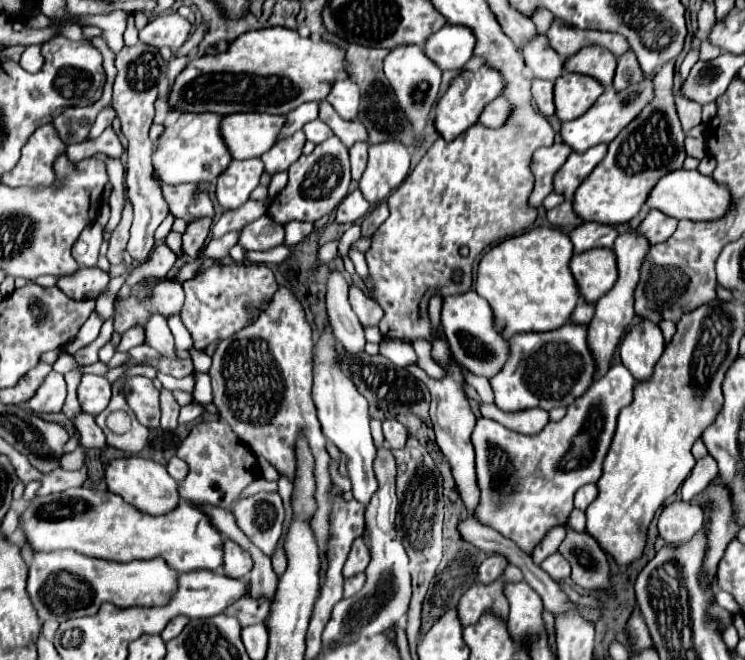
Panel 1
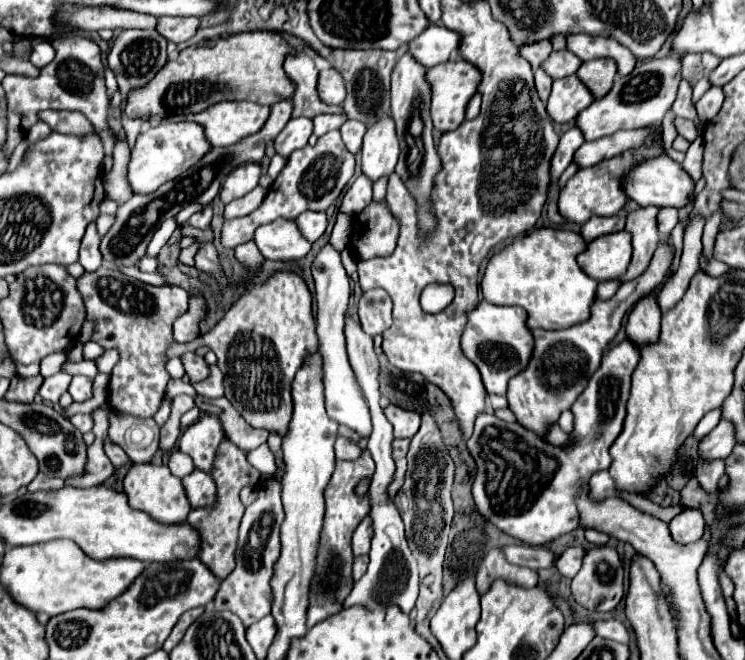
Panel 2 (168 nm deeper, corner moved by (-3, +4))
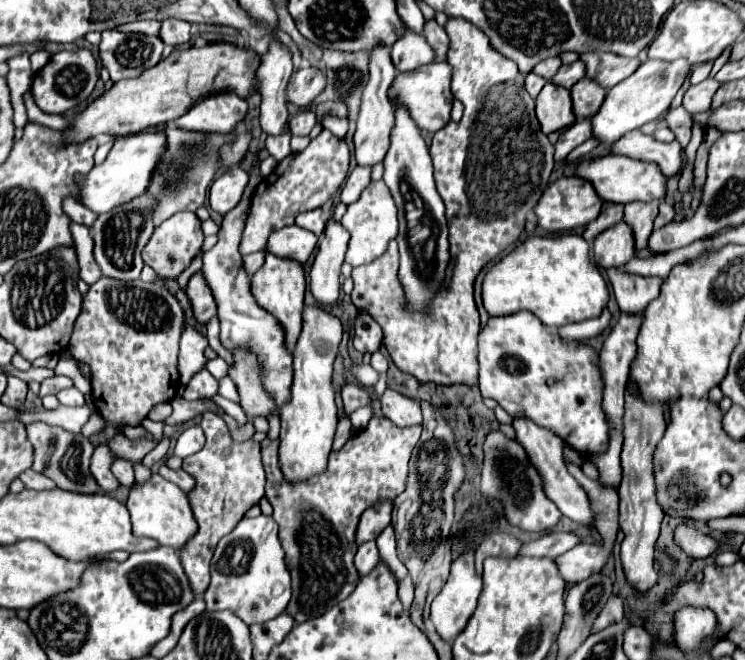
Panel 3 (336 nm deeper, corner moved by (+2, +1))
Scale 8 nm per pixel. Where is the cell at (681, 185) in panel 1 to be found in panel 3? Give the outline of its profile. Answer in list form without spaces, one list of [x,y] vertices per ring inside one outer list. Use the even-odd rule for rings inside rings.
[[[602,155],[596,159],[578,161],[574,175],[590,181],[600,199],[610,203],[630,203],[636,199],[652,201],[664,199],[666,195],[666,179],[664,175],[660,175],[658,167],[652,167],[652,163],[644,163],[638,159],[628,159],[624,155]]]

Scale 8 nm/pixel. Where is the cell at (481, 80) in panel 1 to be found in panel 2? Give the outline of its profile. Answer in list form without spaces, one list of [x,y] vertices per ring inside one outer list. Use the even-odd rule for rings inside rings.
[[[449,60],[443,64],[437,64],[433,68],[429,68],[429,82],[433,84],[433,104],[431,104],[431,118],[433,124],[439,132],[449,132],[461,126],[461,122],[465,120],[465,110],[469,100],[473,98],[473,94],[477,92],[477,86],[481,84],[481,72],[473,66],[467,64],[465,60]]]

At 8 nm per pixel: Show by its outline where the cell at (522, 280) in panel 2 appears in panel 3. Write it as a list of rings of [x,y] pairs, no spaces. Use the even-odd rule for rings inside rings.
[[[576,233],[556,237],[528,237],[502,261],[498,261],[484,277],[484,307],[492,317],[518,311],[534,313],[544,325],[558,329],[568,323],[594,319],[608,305],[608,287],[590,261],[590,243]]]

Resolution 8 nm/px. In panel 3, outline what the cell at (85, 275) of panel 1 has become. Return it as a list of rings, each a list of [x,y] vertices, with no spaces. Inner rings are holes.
[[[98,279],[88,295],[84,297],[84,307],[76,319],[74,333],[68,351],[74,359],[90,365],[92,399],[98,413],[104,417],[108,427],[100,431],[102,435],[116,435],[118,425],[138,425],[154,405],[170,401],[176,397],[180,387],[178,375],[178,341],[184,331],[184,313],[176,297],[162,285],[144,283],[140,279],[120,283],[116,279]]]

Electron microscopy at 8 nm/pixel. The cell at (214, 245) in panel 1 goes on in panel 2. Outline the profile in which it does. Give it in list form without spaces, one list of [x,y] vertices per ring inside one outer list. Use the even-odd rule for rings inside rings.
[[[333,130],[333,132],[327,132],[325,136],[321,136],[313,148],[307,144],[305,148],[295,150],[289,156],[279,178],[269,188],[269,194],[263,200],[263,204],[255,212],[251,212],[249,216],[233,218],[233,220],[227,220],[223,224],[221,246],[235,248],[243,242],[249,242],[249,240],[253,240],[253,232],[261,224],[273,222],[277,218],[295,220],[305,210],[315,210],[315,212],[327,210],[331,204],[335,204],[335,200],[339,198],[343,188],[351,180],[353,170],[355,170],[355,156],[345,148],[339,130]]]

